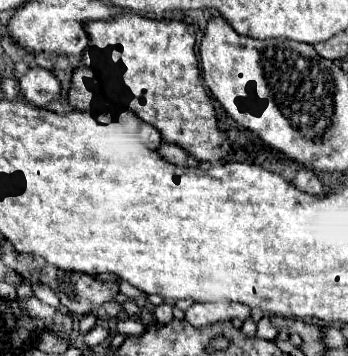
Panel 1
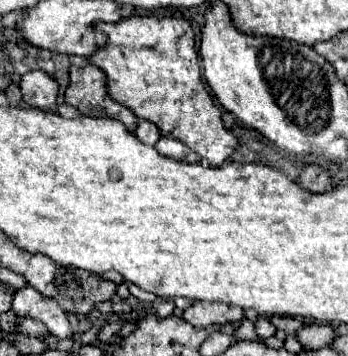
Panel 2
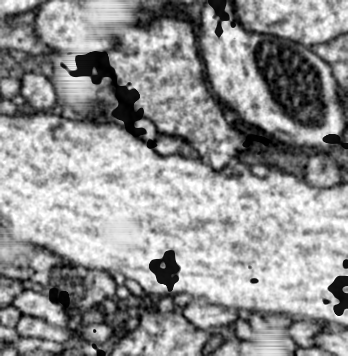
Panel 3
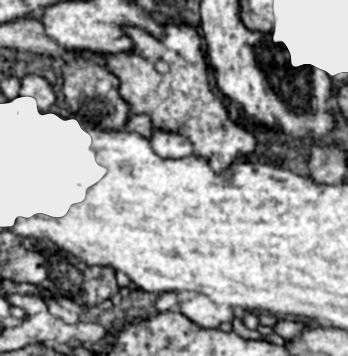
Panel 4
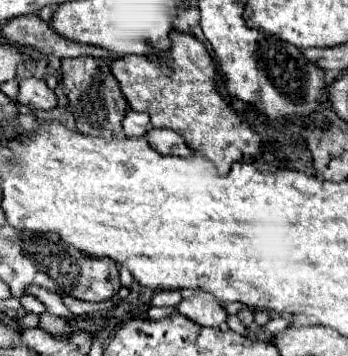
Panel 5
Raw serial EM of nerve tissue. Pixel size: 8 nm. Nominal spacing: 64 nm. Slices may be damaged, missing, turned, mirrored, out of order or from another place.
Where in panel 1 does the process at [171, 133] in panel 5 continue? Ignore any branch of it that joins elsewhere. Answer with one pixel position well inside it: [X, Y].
[169, 152]

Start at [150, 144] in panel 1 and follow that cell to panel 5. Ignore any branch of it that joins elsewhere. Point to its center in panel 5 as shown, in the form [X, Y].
[135, 124]

